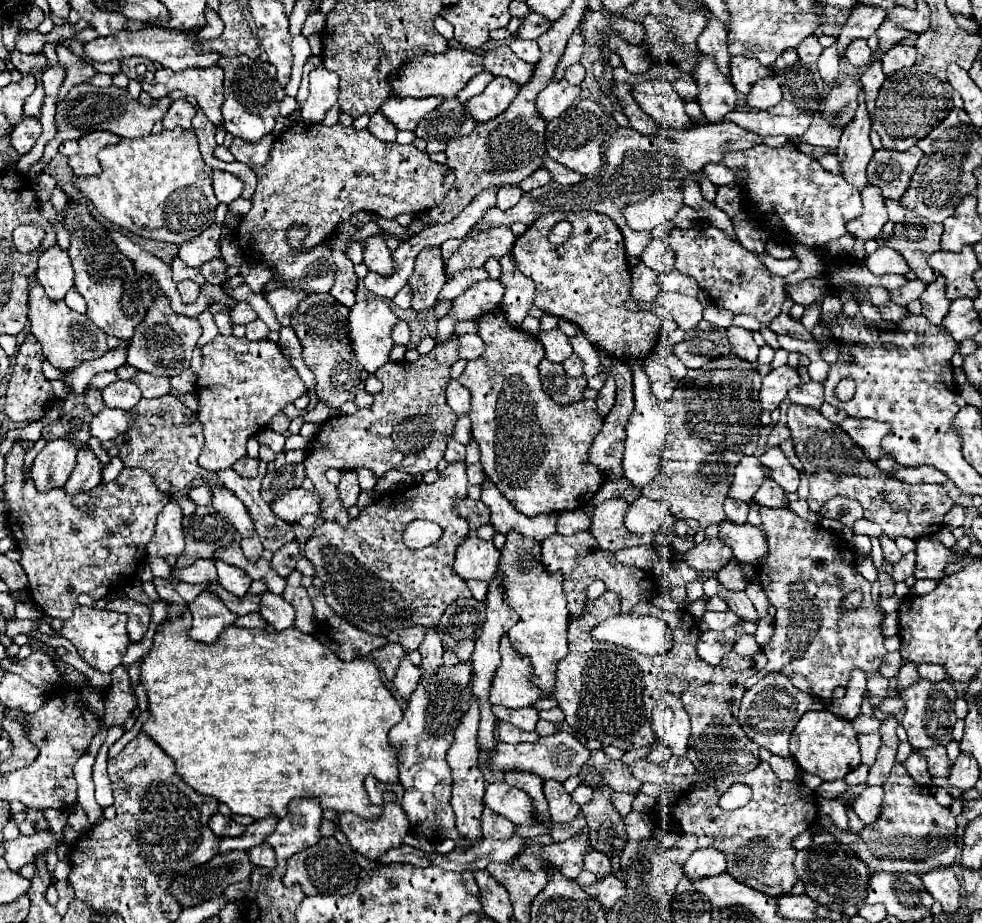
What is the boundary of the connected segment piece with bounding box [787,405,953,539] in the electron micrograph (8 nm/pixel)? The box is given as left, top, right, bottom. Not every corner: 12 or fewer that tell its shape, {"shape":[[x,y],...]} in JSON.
{"shape":[[819,409],[787,425],[819,511],[857,499],[891,539],[919,539],[953,507],[943,485],[907,485]]}

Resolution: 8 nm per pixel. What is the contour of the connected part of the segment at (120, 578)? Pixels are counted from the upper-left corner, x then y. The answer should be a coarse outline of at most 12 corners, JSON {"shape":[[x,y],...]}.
{"shape":[[5,455],[7,525],[45,615],[127,585],[169,495],[143,469],[39,491]]}

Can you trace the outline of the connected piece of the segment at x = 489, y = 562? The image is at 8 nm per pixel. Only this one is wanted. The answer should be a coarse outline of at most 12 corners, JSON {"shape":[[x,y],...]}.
{"shape":[[469,537],[457,547],[453,569],[463,579],[491,581],[499,551]]}

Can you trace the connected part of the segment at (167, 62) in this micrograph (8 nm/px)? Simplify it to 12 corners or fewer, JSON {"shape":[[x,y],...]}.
{"shape":[[119,31],[83,45],[91,61],[133,55],[171,71],[211,67],[221,55],[195,53],[185,31]]}

